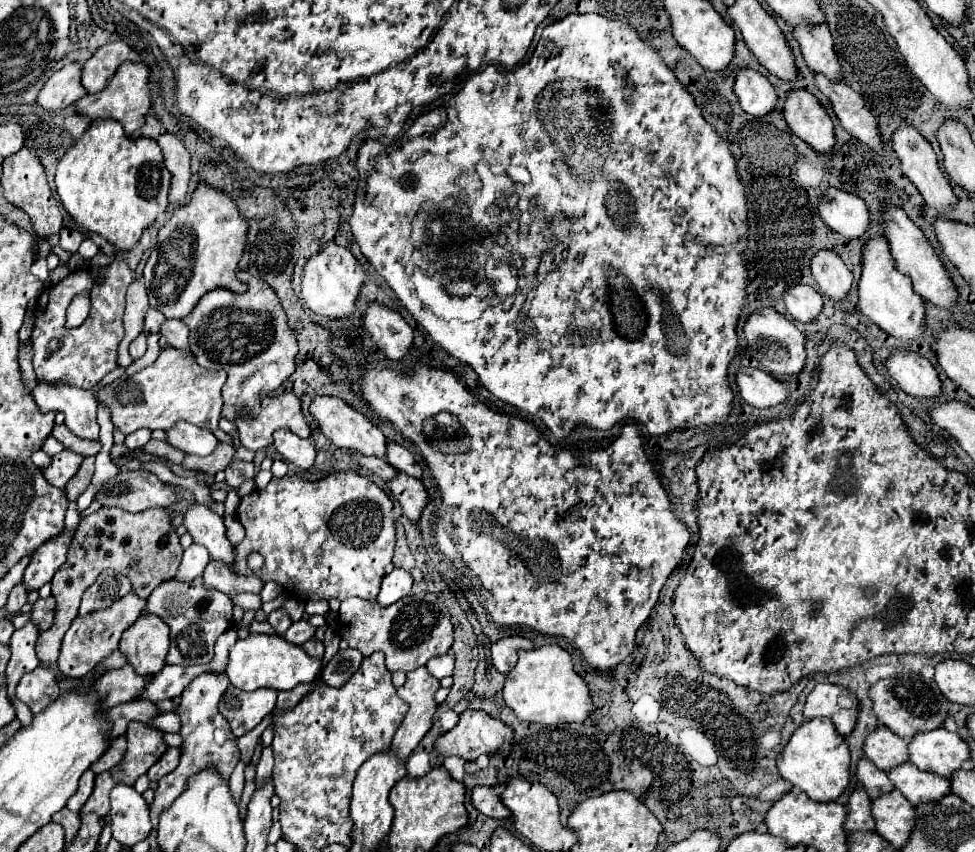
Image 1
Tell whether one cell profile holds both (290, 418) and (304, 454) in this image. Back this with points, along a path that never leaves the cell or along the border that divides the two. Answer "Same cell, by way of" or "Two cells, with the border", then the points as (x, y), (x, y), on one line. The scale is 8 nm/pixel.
Two cells, with the border (273, 445), (273, 434), (278, 429), (284, 427), (301, 438), (310, 438)

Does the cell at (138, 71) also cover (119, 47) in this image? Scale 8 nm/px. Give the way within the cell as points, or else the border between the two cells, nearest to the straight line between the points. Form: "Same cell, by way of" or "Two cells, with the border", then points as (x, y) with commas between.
Two cells, with the border (88, 93), (102, 92), (123, 62), (142, 61)

